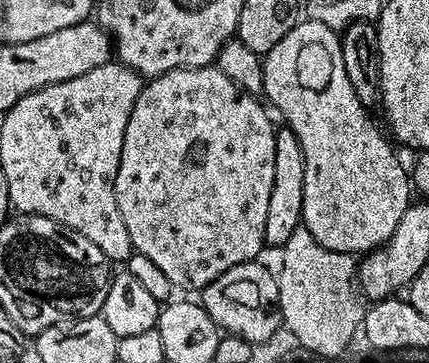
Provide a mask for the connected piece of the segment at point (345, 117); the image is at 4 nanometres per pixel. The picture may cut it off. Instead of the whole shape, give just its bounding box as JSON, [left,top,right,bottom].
[261,18,411,254]

